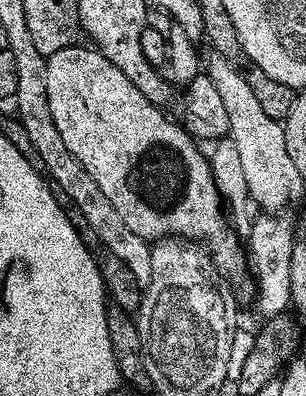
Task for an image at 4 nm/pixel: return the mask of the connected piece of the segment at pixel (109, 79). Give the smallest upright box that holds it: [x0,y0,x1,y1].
[45,44,247,280]

